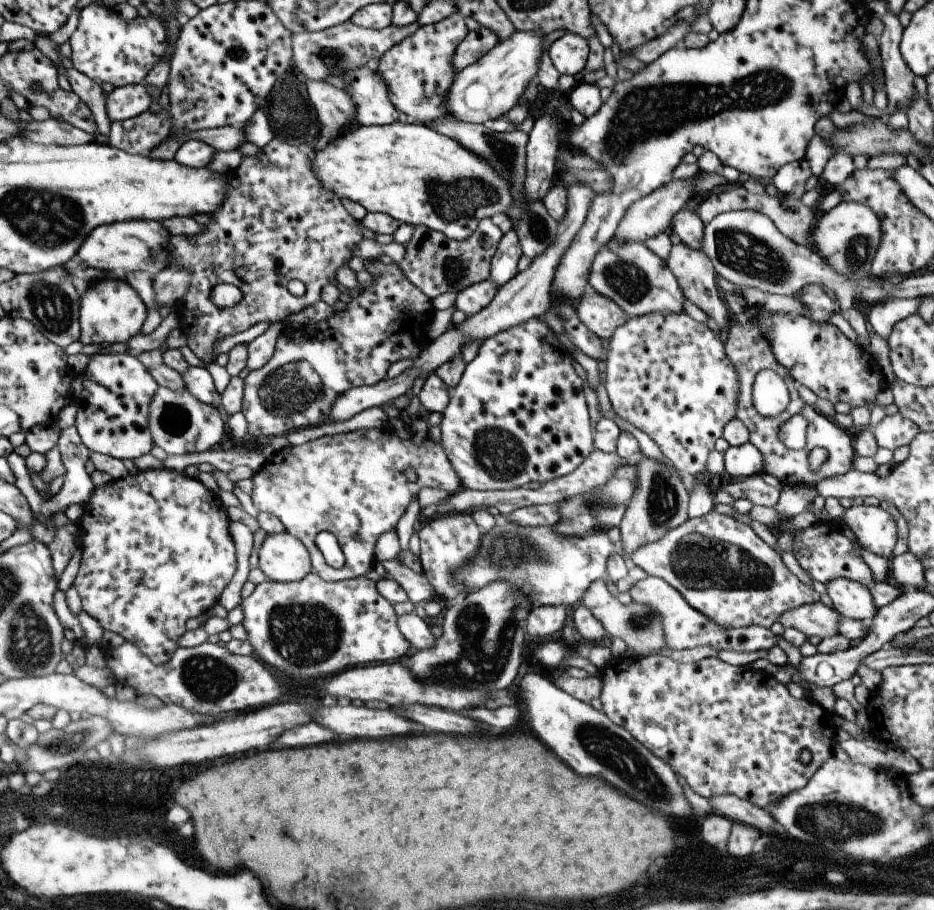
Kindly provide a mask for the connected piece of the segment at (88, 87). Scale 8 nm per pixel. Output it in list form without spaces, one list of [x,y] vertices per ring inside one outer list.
[[[66,69],[72,85],[72,91],[85,103],[92,112],[97,125],[97,132],[108,138],[111,132],[111,122],[106,111],[107,95],[103,92],[101,84],[95,84],[88,76],[75,69]]]

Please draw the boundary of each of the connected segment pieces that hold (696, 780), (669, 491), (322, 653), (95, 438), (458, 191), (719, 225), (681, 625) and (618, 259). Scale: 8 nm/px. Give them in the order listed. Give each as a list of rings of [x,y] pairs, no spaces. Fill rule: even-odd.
[[[644,655],[630,656],[622,658],[610,658],[606,662],[606,666],[599,670],[599,678],[602,682],[602,689],[599,692],[599,699],[602,703],[602,708],[606,716],[610,718],[617,726],[623,727],[630,735],[638,740],[651,754],[665,761],[673,770],[680,776],[686,779],[686,783],[690,788],[709,800],[715,795],[735,795],[740,799],[747,799],[751,804],[762,808],[769,812],[769,808],[787,796],[788,793],[794,790],[804,788],[814,775],[814,772],[820,768],[824,761],[833,756],[832,747],[837,742],[835,737],[837,726],[835,724],[834,712],[828,712],[819,706],[810,696],[805,696],[803,699],[792,697],[786,685],[781,684],[776,680],[775,676],[768,674],[766,671],[756,671],[752,668],[741,666],[731,666],[722,662],[717,657],[706,658],[694,664],[680,664],[660,655]],[[806,748],[812,754],[812,760],[808,764],[802,764],[799,760],[800,751]]]
[[[644,454],[634,464],[637,477],[632,499],[626,505],[620,522],[620,546],[626,553],[634,553],[644,544],[658,541],[667,531],[677,528],[689,519],[689,493],[677,470],[668,464],[647,458]]]
[[[308,574],[303,580],[280,583],[267,579],[266,582],[258,584],[256,589],[248,598],[241,602],[243,611],[243,622],[244,628],[248,632],[248,642],[252,646],[256,656],[260,658],[262,662],[270,667],[274,668],[279,674],[280,678],[284,678],[288,684],[292,686],[306,685],[307,688],[310,686],[316,686],[320,680],[329,675],[334,675],[340,671],[344,671],[349,667],[356,667],[361,665],[370,665],[375,662],[386,662],[390,663],[391,660],[398,660],[407,655],[408,648],[410,650],[410,644],[402,637],[400,630],[397,626],[397,615],[395,614],[392,603],[388,603],[378,592],[376,587],[377,582],[368,580],[368,578],[362,576],[356,579],[345,579],[342,581],[324,581],[318,574]]]
[[[102,348],[90,349],[91,358],[84,369],[82,394],[76,400],[77,414],[75,417],[75,428],[80,436],[82,444],[94,453],[101,453],[120,461],[125,459],[133,462],[135,458],[149,454],[154,446],[150,432],[147,430],[147,416],[150,400],[154,396],[159,385],[147,372],[142,362],[130,354],[110,354]]]
[[[395,121],[390,125],[373,126],[355,124],[350,126],[349,129],[344,130],[342,135],[338,135],[332,141],[320,142],[318,146],[320,146],[320,148],[316,148],[314,152],[310,152],[310,160],[314,177],[318,180],[323,190],[335,195],[337,199],[347,199],[356,204],[360,204],[367,213],[385,213],[392,216],[395,220],[398,220],[398,223],[407,223],[413,227],[423,225],[431,230],[442,232],[447,238],[453,239],[454,241],[462,241],[469,238],[476,231],[482,218],[491,219],[498,213],[507,214],[507,210],[513,202],[512,183],[506,183],[503,180],[503,176],[495,172],[493,168],[494,165],[490,165],[487,161],[475,156],[473,152],[469,152],[463,145],[451,140],[444,134],[438,133],[428,124],[415,124],[411,121],[406,124]]]
[[[751,209],[717,215],[703,230],[700,250],[712,262],[715,273],[734,285],[758,288],[770,294],[794,297],[804,286],[818,284],[834,292],[842,313],[856,306],[856,300],[866,306],[879,304],[886,295],[884,278],[862,278],[852,281],[834,271],[814,248],[792,243],[778,231],[768,216]]]
[[[649,575],[648,578],[636,582],[629,594],[633,603],[646,604],[656,608],[662,618],[665,644],[672,649],[684,650],[706,645],[718,651],[756,652],[756,650],[762,649],[768,651],[773,645],[776,645],[777,636],[769,628],[752,624],[748,627],[728,629],[717,624],[702,612],[694,609],[677,589],[659,577]]]
[[[616,237],[598,250],[591,263],[588,283],[596,292],[610,298],[630,317],[651,313],[682,313],[684,294],[666,262],[655,256],[644,243],[621,241]]]

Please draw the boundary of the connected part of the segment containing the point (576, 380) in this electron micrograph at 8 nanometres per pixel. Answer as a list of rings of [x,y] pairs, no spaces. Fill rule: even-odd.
[[[529,319],[519,326],[501,331],[483,341],[476,358],[467,364],[460,383],[450,392],[450,401],[448,407],[443,411],[442,422],[440,422],[442,447],[465,489],[494,491],[497,489],[518,489],[528,482],[546,483],[554,478],[572,473],[595,450],[593,444],[594,424],[587,410],[587,401],[582,387],[584,382],[572,367],[572,360],[569,352],[553,340],[552,330],[546,323],[538,319]]]

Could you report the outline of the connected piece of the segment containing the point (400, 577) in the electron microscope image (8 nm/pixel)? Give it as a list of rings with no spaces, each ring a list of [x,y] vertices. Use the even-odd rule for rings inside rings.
[[[396,559],[382,562],[385,571],[398,582],[412,603],[434,600],[437,591],[422,573],[413,572],[408,566],[399,564]]]

